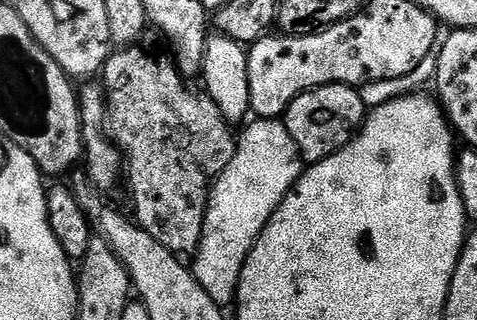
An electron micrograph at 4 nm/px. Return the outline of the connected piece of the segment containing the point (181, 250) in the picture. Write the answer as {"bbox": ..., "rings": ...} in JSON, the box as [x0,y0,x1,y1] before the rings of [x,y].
{"bbox":[102,44,237,256],"rings":[[[129,44],[117,49],[104,63],[102,89],[108,107],[106,133],[122,155],[122,174],[126,182],[128,178],[131,213],[136,225],[150,232],[158,244],[170,248],[177,256],[192,256],[200,242],[212,183],[234,156],[237,139],[234,134],[232,138],[233,127],[225,121],[214,100],[199,89],[191,90],[188,87],[191,85],[167,53],[155,54],[142,47]]]}

